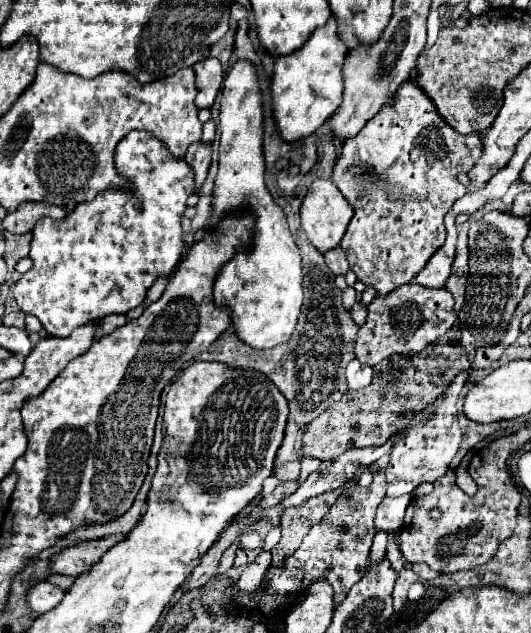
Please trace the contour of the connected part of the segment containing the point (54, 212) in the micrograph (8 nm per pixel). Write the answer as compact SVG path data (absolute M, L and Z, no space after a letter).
M27 202L25 206L21 206L21 210L17 212L9 212L7 218L3 220L3 228L7 232L13 234L27 234L33 230L33 226L43 218L49 216L53 220L61 220L69 214L69 210L65 206L55 206L55 204L37 204L37 202Z

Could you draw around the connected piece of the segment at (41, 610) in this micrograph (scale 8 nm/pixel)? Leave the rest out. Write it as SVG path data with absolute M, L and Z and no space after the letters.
M39 582L37 586L33 586L33 590L29 590L29 606L35 610L35 614L45 614L53 610L63 596L65 590L61 590L59 586L51 582Z

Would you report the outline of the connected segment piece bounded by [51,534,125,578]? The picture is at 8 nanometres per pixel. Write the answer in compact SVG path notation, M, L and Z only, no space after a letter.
M113 534L109 538L101 538L101 540L93 540L93 542L81 542L69 550L61 550L61 554L53 556L53 562L51 562L53 572L77 578L77 576L89 572L91 566L95 562L99 562L101 556L111 546L121 542L123 538L125 538L125 534Z

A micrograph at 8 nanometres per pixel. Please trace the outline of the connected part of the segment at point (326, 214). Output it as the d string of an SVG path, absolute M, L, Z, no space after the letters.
M315 180L315 184L309 188L309 194L305 196L301 206L301 226L307 232L309 242L321 254L333 250L335 246L339 246L351 218L353 218L353 208L345 200L345 196L337 190L337 186L331 180Z

